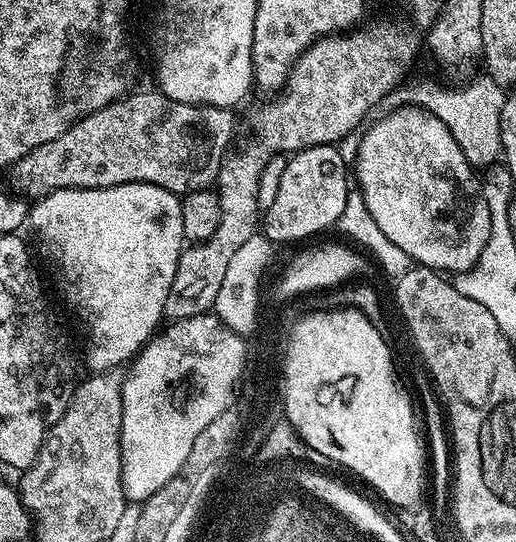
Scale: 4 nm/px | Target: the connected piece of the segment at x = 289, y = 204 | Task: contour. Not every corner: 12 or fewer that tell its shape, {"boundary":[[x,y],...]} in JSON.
{"boundary":[[338,146],[287,159],[277,201],[261,215],[275,245],[334,228],[349,163]]}

